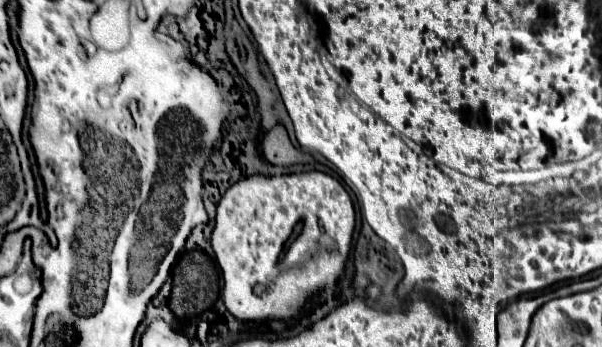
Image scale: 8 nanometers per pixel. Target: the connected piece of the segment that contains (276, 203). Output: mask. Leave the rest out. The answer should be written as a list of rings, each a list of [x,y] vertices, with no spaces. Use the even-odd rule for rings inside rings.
[[[312,170],[308,172],[299,172],[299,173],[291,173],[291,174],[282,174],[275,175],[269,177],[269,175],[261,175],[261,173],[257,173],[257,175],[253,175],[253,177],[247,177],[247,179],[243,179],[243,181],[239,181],[239,183],[235,183],[235,185],[231,185],[229,189],[227,189],[227,193],[223,195],[223,199],[219,201],[219,205],[217,205],[217,221],[215,221],[215,229],[213,229],[213,235],[211,235],[211,245],[213,245],[213,249],[215,249],[215,255],[217,255],[217,261],[219,261],[219,267],[221,267],[221,271],[223,271],[223,279],[225,279],[225,289],[223,289],[223,301],[225,301],[225,307],[237,317],[237,319],[251,319],[251,321],[263,321],[263,319],[293,319],[300,316],[301,311],[306,307],[307,301],[309,299],[313,299],[313,295],[317,295],[320,290],[323,290],[329,286],[337,287],[338,282],[343,277],[345,273],[345,265],[347,260],[349,259],[349,251],[351,251],[351,241],[353,241],[353,231],[355,231],[355,207],[353,207],[353,201],[351,201],[351,197],[349,197],[349,193],[345,191],[345,187],[337,181],[337,179],[333,179],[331,175],[325,174],[323,172]],[[315,199],[315,203],[319,205],[317,207],[317,217],[319,217],[319,221],[321,221],[321,225],[323,225],[323,229],[325,229],[325,233],[327,235],[331,235],[333,239],[335,239],[335,243],[337,243],[337,251],[325,251],[327,255],[323,255],[323,251],[319,251],[317,255],[315,255],[315,259],[311,259],[311,263],[307,263],[307,267],[301,267],[301,269],[297,269],[297,271],[291,271],[291,273],[281,273],[279,271],[279,267],[281,267],[281,261],[285,259],[284,257],[279,260],[279,255],[284,251],[286,243],[293,235],[293,229],[295,225],[299,222],[303,222],[305,229],[305,213],[309,211],[309,207],[311,207],[311,201]]]

